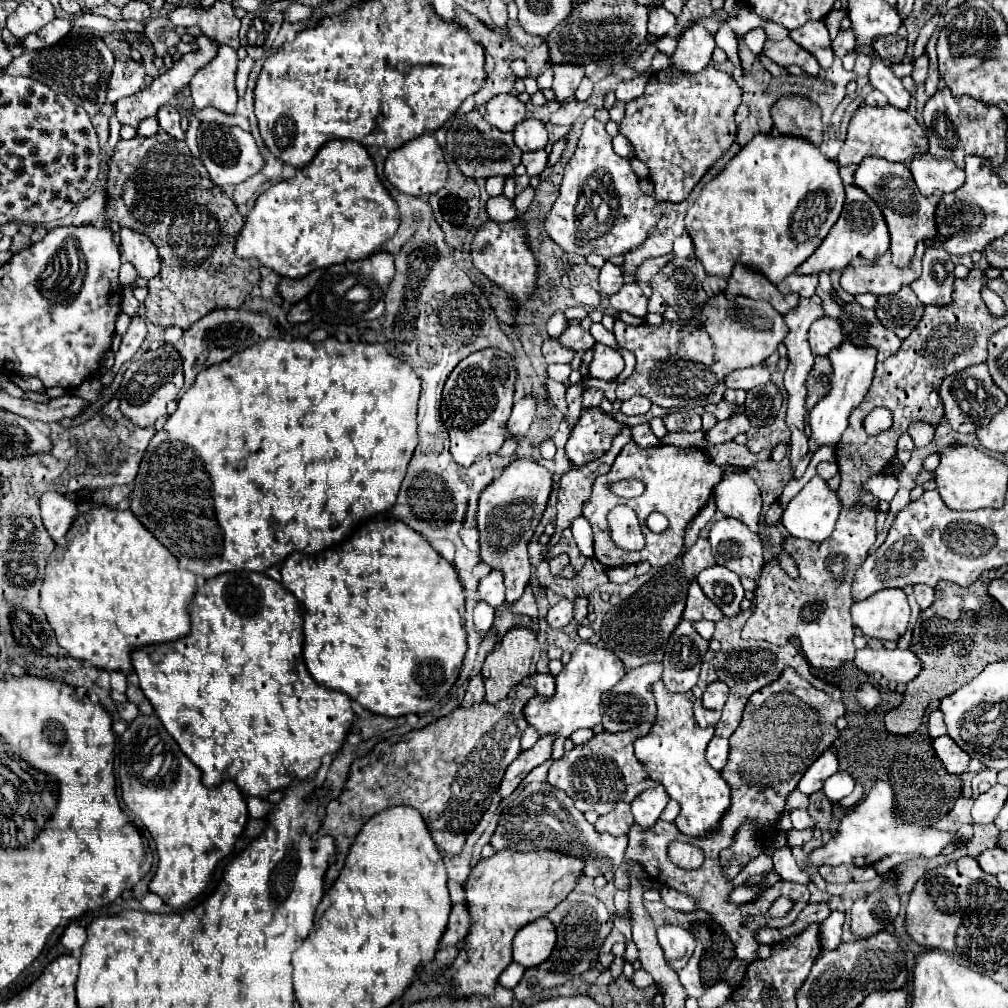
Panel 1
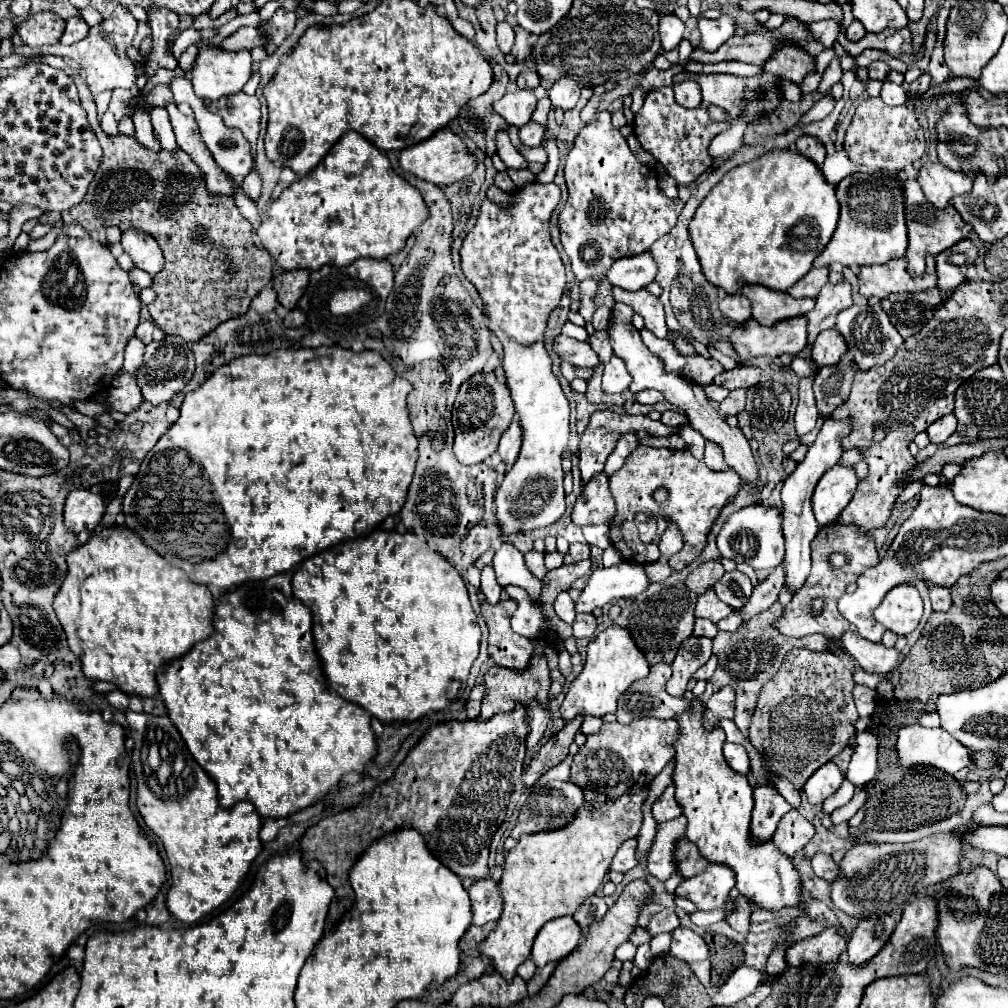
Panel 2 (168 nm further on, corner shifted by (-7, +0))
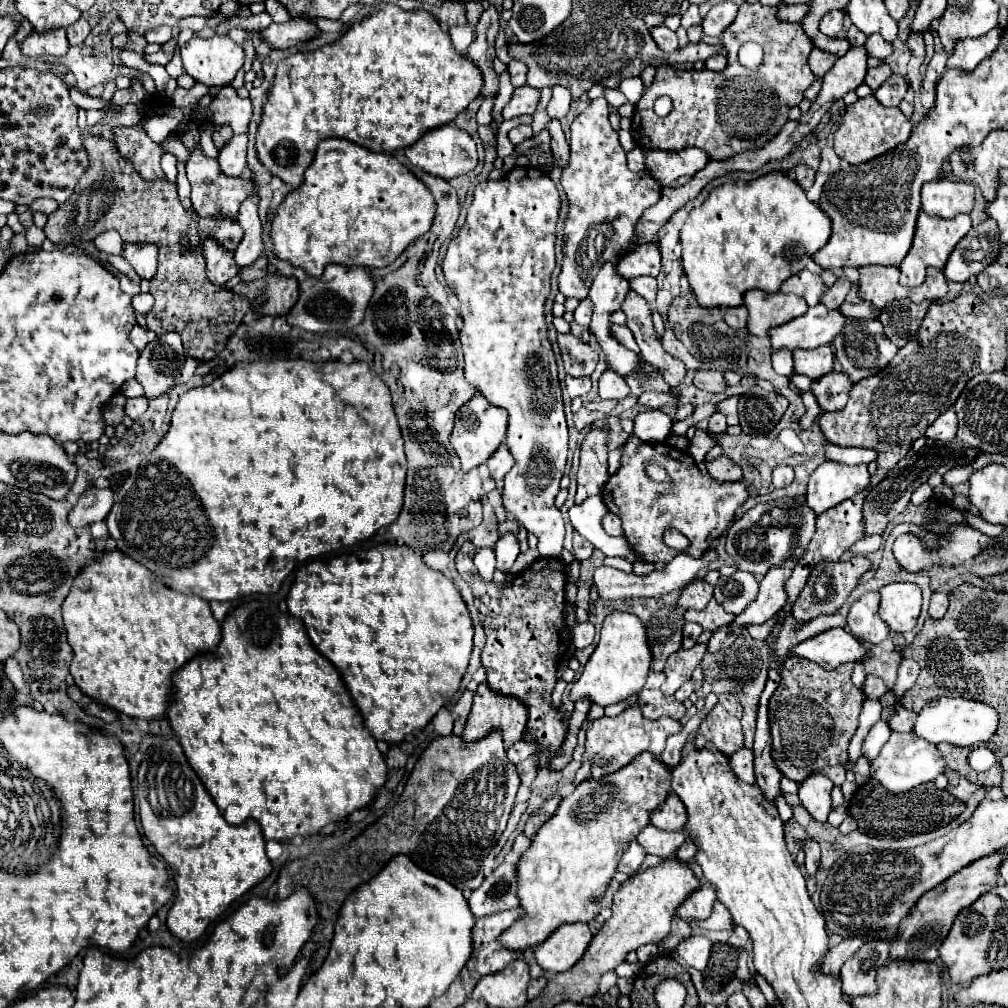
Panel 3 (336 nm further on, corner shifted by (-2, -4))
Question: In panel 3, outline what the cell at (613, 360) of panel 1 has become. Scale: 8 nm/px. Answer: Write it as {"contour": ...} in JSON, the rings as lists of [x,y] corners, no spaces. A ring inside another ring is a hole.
{"contour":[[[607,370],[607,372],[599,378],[599,394],[601,394],[601,398],[623,400],[623,398],[627,398],[631,392],[629,392],[629,386],[627,386],[625,378],[621,378],[619,374]]]}

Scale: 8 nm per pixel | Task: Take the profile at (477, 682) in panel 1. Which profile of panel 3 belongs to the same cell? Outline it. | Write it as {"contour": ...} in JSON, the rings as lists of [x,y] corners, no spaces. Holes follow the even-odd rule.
{"contour":[[[465,690],[465,692],[459,696],[459,700],[455,702],[455,706],[451,708],[451,714],[453,714],[453,718],[455,718],[455,726],[453,726],[453,734],[455,734],[455,736],[461,736],[461,732],[463,732],[463,726],[465,726],[465,722],[467,722],[469,712],[471,712],[471,700],[473,700],[473,692]]]}

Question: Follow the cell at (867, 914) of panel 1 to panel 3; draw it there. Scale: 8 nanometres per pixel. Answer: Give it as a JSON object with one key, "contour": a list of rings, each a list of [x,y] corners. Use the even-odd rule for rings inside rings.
{"contour":[[[883,940],[867,942],[855,956],[851,956],[843,964],[843,968],[841,968],[843,992],[849,998],[877,992],[875,974],[883,964],[887,964],[889,948],[891,948],[891,944],[887,944]]]}

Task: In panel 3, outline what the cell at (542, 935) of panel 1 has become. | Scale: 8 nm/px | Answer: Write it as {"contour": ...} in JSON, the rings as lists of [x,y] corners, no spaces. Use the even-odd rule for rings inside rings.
{"contour":[[[563,924],[535,948],[537,964],[551,974],[567,972],[581,960],[591,938],[593,932],[587,924]]]}

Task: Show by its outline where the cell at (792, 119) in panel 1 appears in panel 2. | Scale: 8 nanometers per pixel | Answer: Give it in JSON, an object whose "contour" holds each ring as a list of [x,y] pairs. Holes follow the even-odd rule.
{"contour":[[[802,134],[798,140],[796,140],[796,150],[804,156],[808,156],[810,160],[814,160],[818,166],[822,166],[824,158],[826,158],[826,148],[824,144],[814,138],[814,136],[808,136],[808,134]]]}

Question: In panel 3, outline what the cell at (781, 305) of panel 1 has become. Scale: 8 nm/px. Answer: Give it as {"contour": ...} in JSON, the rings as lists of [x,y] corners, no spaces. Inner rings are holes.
{"contour":[[[763,290],[745,292],[745,306],[749,310],[747,330],[753,336],[767,336],[771,328],[781,326],[807,312],[807,304],[803,298],[781,292],[767,294]]]}

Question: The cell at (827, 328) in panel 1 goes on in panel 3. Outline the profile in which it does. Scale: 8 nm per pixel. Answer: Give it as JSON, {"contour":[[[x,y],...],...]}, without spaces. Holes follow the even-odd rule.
{"contour":[[[819,346],[815,350],[793,350],[793,372],[817,380],[833,370],[831,346]]]}

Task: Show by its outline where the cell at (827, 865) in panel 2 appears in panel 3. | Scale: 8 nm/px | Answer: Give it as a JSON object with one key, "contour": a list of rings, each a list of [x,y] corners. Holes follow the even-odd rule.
{"contour":[[[811,838],[803,840],[801,842],[801,848],[805,852],[805,868],[807,868],[807,874],[809,876],[815,876],[817,868],[819,868],[819,844]]]}

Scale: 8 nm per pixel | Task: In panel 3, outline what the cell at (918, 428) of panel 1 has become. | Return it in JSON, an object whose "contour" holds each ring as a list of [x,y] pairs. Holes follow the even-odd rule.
{"contour":[[[951,408],[945,410],[925,432],[925,436],[933,440],[951,440],[955,438],[955,434],[957,434],[957,416]]]}

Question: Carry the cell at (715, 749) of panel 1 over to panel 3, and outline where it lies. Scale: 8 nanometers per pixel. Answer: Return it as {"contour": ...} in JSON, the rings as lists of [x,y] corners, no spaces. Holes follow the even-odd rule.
{"contour":[[[747,748],[737,750],[729,758],[729,764],[741,780],[745,780],[747,784],[755,784],[755,768],[753,768],[753,752],[751,750],[747,750]]]}

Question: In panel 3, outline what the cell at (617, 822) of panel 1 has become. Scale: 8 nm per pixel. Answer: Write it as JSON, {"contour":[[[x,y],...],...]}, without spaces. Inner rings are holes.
{"contour":[[[641,752],[619,772],[599,780],[589,778],[561,800],[555,816],[543,824],[519,860],[519,900],[527,914],[499,936],[503,946],[525,950],[541,944],[563,924],[591,922],[599,914],[599,902],[617,872],[619,856],[649,824],[651,812],[669,796],[671,772],[661,758]]]}

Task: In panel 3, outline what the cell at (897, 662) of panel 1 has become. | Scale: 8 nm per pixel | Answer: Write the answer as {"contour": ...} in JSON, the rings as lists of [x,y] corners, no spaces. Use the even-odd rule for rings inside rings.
{"contour":[[[829,628],[821,636],[813,636],[811,640],[803,640],[803,644],[795,644],[791,652],[795,656],[813,660],[825,670],[835,670],[845,662],[865,660],[865,650],[857,638],[843,628]]]}

